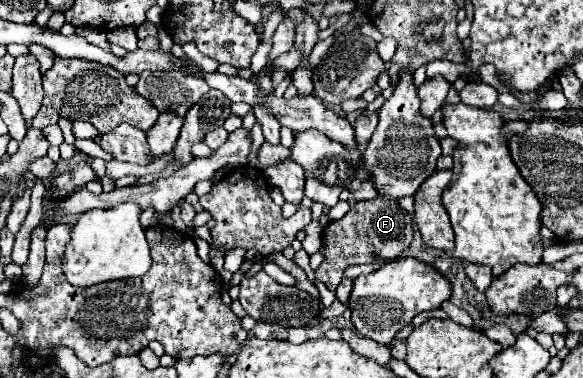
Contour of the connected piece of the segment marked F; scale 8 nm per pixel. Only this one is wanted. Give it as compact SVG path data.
M384 197L358 201L350 207L350 211L340 221L332 221L324 229L326 261L322 261L322 265L314 271L316 279L322 281L330 291L334 291L346 267L360 263L392 261L410 247L412 237L414 237L412 217L396 201L388 201Z

